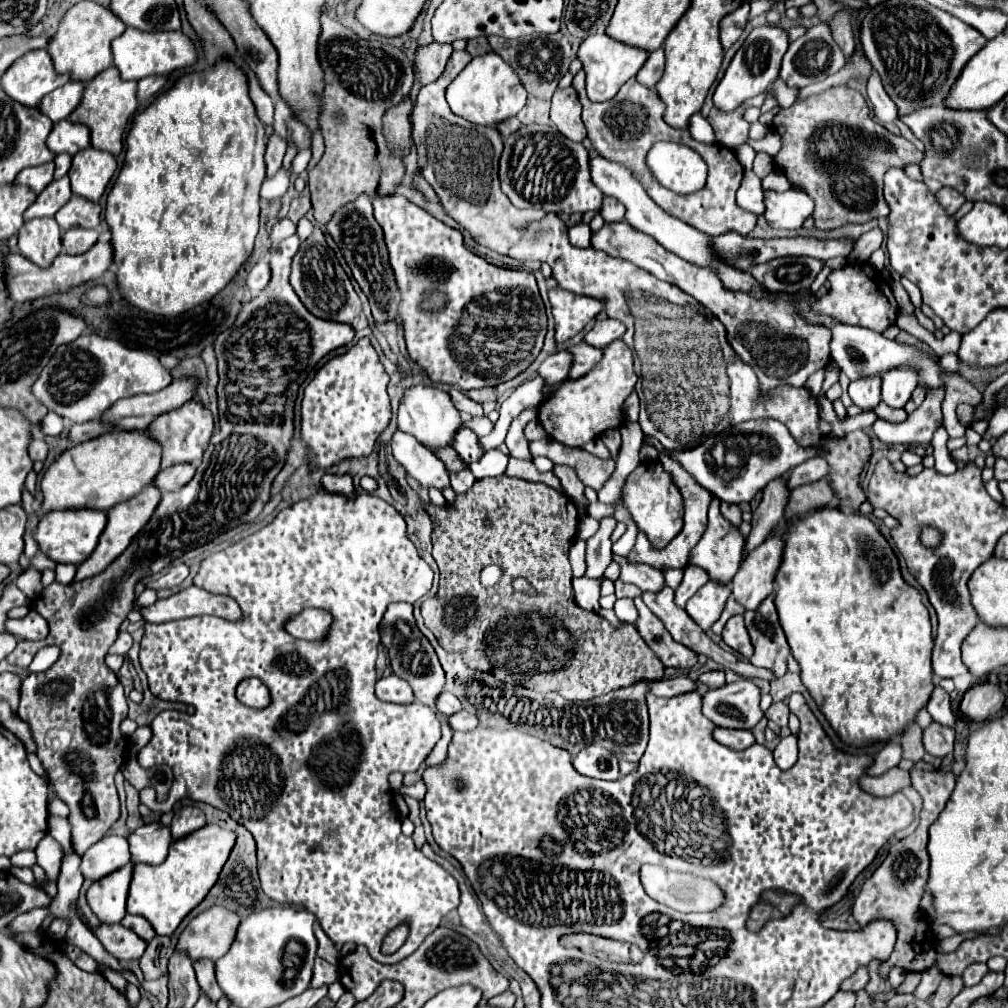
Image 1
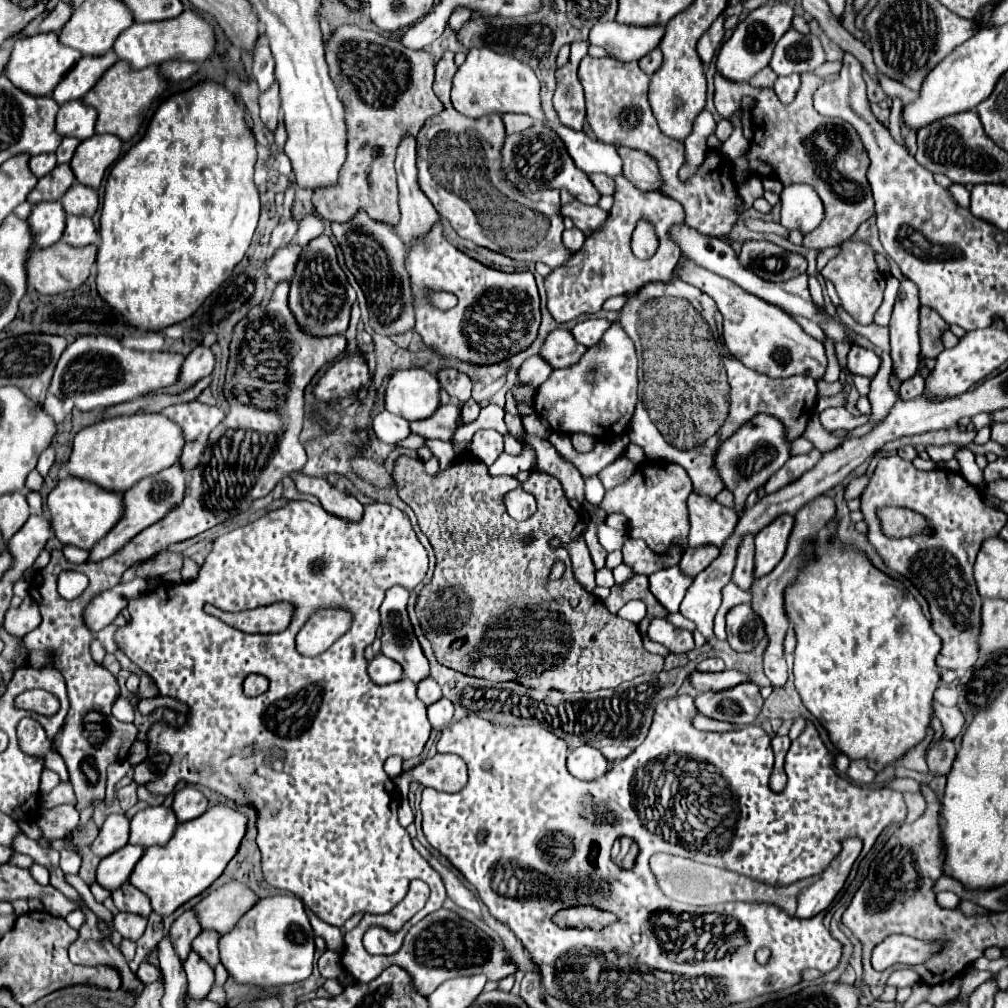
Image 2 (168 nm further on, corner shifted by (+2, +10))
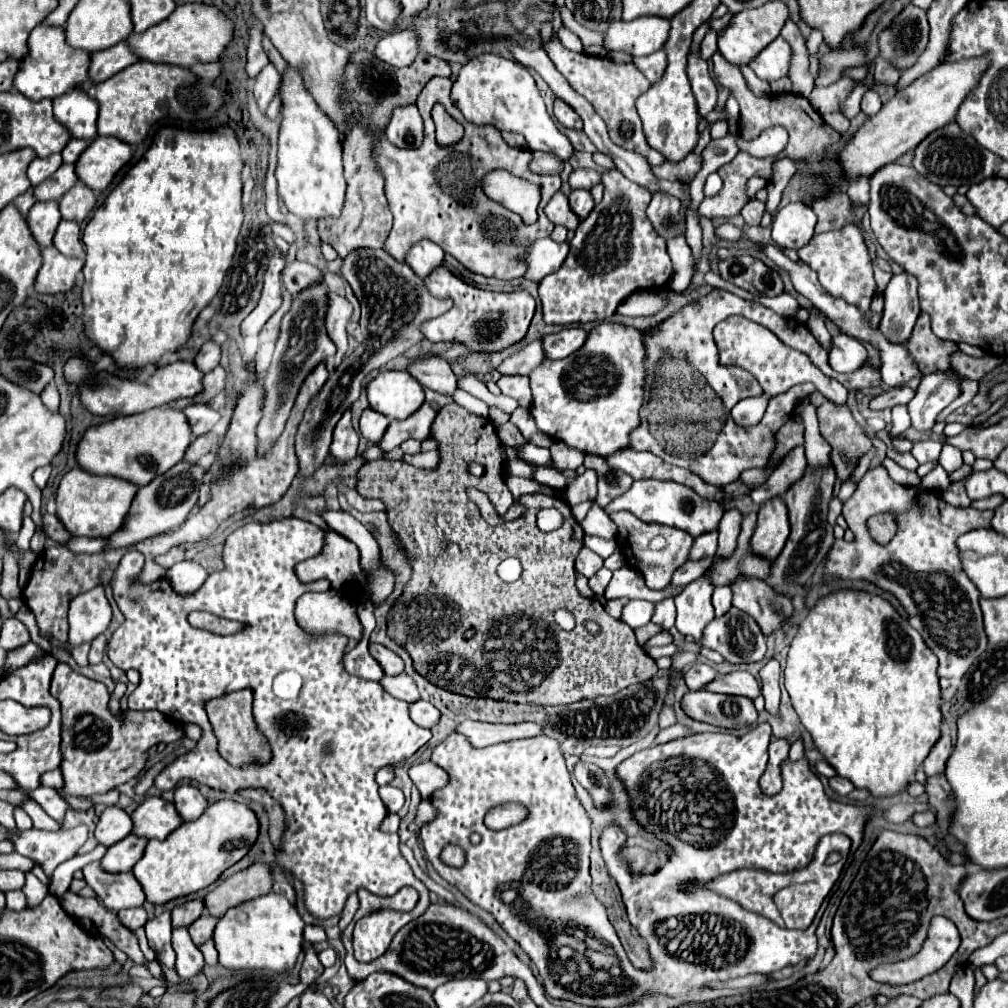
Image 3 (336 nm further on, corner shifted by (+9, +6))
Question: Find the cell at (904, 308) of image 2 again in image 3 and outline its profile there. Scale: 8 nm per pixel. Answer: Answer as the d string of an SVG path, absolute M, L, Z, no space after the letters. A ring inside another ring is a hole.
M904 272L892 276L888 288L884 290L884 316L880 322L880 332L892 344L906 344L918 314L916 278Z

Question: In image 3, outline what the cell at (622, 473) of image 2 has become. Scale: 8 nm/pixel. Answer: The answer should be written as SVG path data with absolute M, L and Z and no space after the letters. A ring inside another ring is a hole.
M588 456L584 462L586 468L594 468L598 472L598 494L596 494L596 504L606 506L612 498L624 494L628 486L632 486L632 478L624 474L622 470L610 468L602 458Z

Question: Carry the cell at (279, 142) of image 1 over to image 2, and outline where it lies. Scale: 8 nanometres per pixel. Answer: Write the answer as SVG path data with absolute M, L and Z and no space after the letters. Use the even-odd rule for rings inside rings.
M273 82L273 86L269 90L259 94L259 104L261 104L261 120L267 124L269 130L275 130L277 128L277 114L281 108L277 82Z

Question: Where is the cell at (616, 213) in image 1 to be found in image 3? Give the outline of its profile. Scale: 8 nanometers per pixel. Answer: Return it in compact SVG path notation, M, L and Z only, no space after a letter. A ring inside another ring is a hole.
M578 168L570 174L570 186L572 188L584 188L584 190L590 190L592 186L596 186L598 182L602 180L602 174L596 172L596 170L584 170L584 168Z

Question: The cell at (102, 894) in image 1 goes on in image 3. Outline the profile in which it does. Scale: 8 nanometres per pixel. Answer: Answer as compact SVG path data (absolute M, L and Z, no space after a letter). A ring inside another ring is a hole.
M128 834L124 840L116 842L114 846L110 846L104 854L104 858L100 860L102 870L118 874L118 872L130 872L134 868L134 864L140 860L144 848L146 848L146 840L144 838L136 838L132 834Z

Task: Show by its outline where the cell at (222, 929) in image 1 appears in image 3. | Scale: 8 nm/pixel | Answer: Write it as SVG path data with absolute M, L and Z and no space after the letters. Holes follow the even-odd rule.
M260 864L250 866L248 870L226 878L218 888L204 896L204 916L220 918L224 910L268 894L270 886L272 878L268 868Z

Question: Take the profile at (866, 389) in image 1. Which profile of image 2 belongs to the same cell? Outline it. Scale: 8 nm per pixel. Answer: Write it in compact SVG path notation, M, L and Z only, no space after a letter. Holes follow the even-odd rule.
M851 346L849 354L847 354L847 368L853 372L853 374L861 374L861 376L875 376L877 370L879 370L879 356L873 352L873 350L867 350L863 346Z

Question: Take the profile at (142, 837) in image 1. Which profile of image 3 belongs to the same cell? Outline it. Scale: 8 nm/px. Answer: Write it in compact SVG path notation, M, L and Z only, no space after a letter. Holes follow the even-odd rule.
M146 796L146 800L132 812L132 822L132 834L146 840L164 840L182 824L174 804L158 796Z

